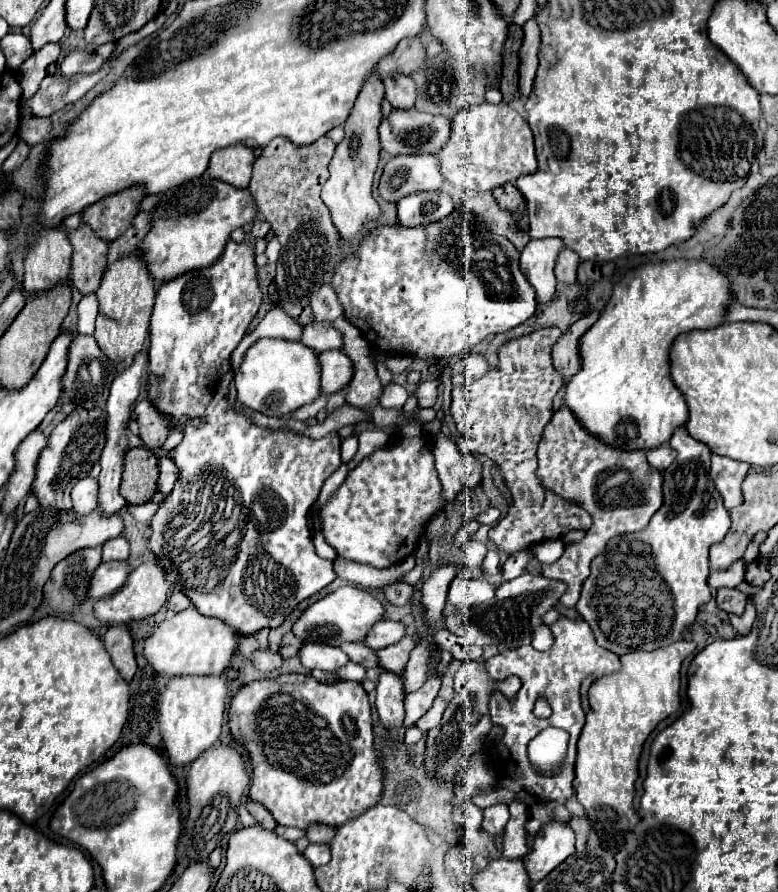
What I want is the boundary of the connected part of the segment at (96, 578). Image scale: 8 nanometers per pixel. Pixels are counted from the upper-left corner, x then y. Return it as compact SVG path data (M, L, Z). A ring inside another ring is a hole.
M111 562L111 564L99 564L89 580L89 588L85 594L85 602L87 600L99 600L103 596L113 594L119 586L123 586L123 582L127 580L129 574L129 566L127 562Z

